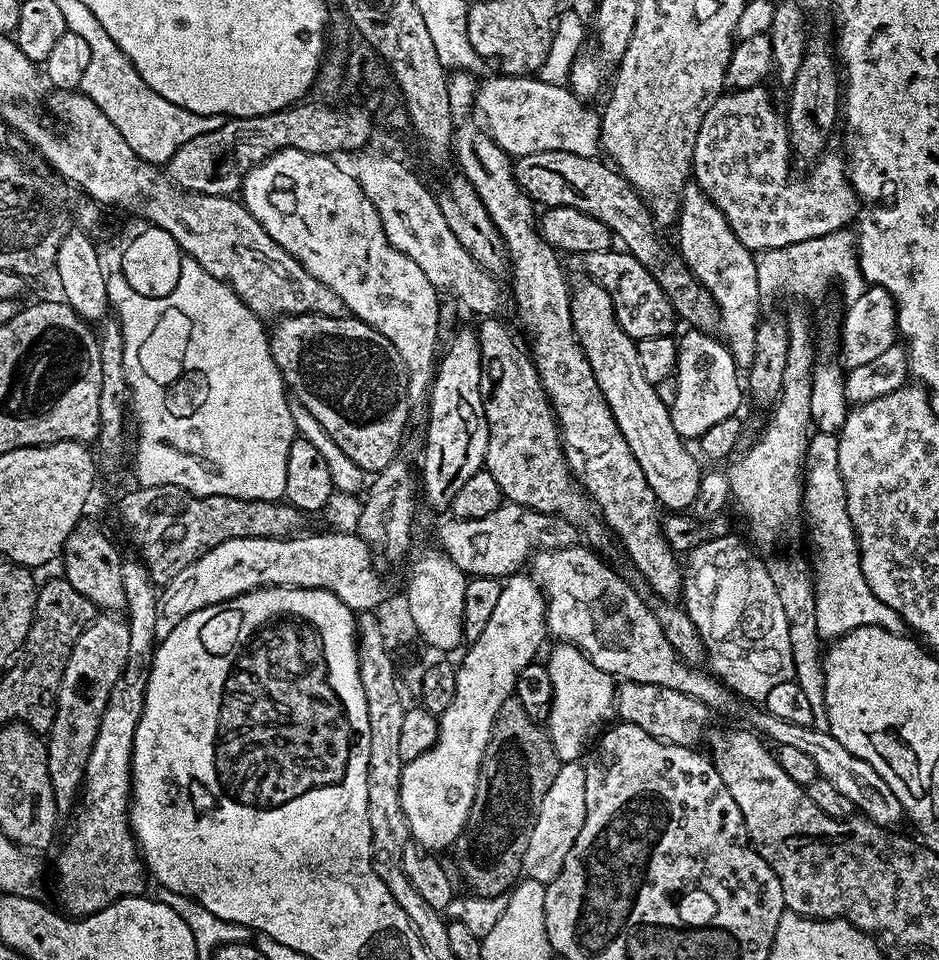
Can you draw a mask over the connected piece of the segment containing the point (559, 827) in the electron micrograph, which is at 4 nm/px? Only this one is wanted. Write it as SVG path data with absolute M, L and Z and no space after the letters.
M561 763L558 778L550 782L550 790L546 790L546 798L542 798L540 803L534 830L530 834L530 846L526 846L523 875L545 886L554 878L558 878L562 862L566 862L566 854L570 854L570 846L574 846L574 838L578 838L578 830L582 830L585 818L586 774L583 763Z

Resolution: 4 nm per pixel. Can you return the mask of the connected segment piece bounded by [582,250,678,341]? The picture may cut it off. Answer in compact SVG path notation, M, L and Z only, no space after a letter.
M627 250L595 252L582 257L582 264L595 283L607 290L616 311L616 321L631 340L645 340L651 336L672 336L678 317L668 295L658 286L658 282Z

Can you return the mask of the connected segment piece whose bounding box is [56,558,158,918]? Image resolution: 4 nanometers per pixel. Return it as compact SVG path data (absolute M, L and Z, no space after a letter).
M125 559L122 563L122 590L126 590L126 619L130 630L130 654L124 672L114 684L110 698L106 702L106 710L102 714L102 722L98 726L98 738L94 738L94 746L90 750L90 758L86 762L84 783L82 785L82 803L75 813L76 825L56 860L56 872L60 875L60 900L69 908L73 917L91 916L100 912L107 904L121 900L127 896L138 896L145 891L146 864L142 853L132 834L130 823L130 797L132 794L132 751L134 750L134 734L138 730L138 722L142 718L142 710L146 702L146 686L148 672L152 669L152 654L156 651L156 617L158 615L158 592L148 573L148 565L143 559Z

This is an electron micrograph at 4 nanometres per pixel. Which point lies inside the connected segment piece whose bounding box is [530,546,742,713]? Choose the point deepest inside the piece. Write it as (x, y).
(588, 605)

